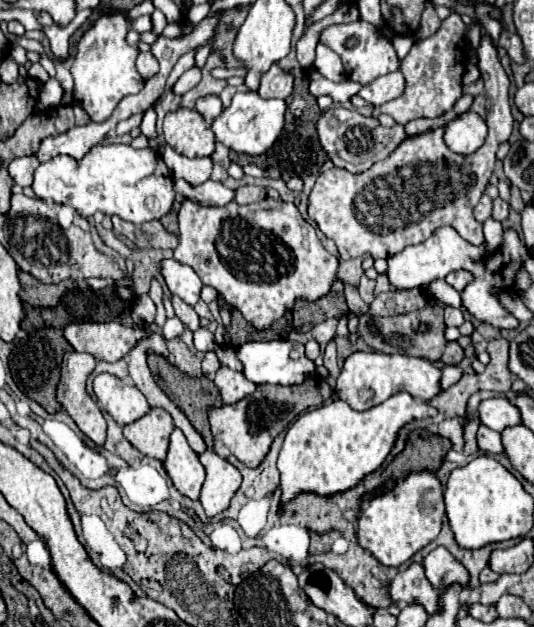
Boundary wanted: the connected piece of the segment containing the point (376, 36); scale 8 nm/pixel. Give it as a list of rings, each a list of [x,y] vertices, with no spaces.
[[[358,20],[352,24],[336,24],[332,28],[326,28],[320,36],[320,42],[326,44],[328,48],[332,48],[342,58],[346,76],[362,86],[374,82],[378,76],[384,76],[384,74],[400,68],[392,42],[374,24],[364,22],[364,20]]]

